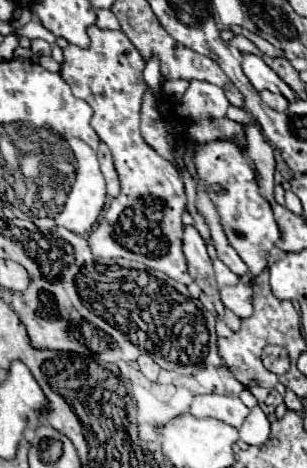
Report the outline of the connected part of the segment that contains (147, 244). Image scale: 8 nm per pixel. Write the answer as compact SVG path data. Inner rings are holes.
M92 25L88 37L88 49L76 45L64 49L60 75L70 85L72 93L92 107L94 115L90 125L108 145L122 183L122 193L110 201L104 217L88 235L88 245L94 257L124 257L138 261L152 271L162 271L168 277L190 285L192 277L188 275L182 253L182 213L186 205L184 183L176 167L154 153L138 133L140 107L146 93L146 81L142 79L146 63L122 31L104 31Z

